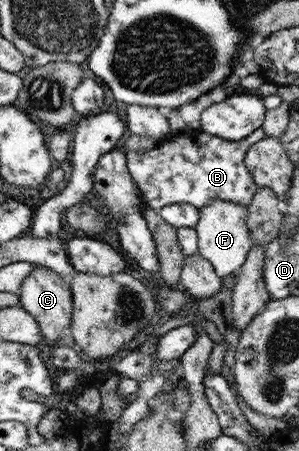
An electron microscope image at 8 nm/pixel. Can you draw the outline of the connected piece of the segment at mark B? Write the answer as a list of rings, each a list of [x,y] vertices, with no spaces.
[[[260,127],[240,141],[228,141],[199,130],[169,135],[149,150],[127,151],[127,166],[144,202],[150,208],[171,203],[189,203],[200,209],[214,198],[247,206],[257,192],[257,185],[244,163],[248,148],[265,135]]]

